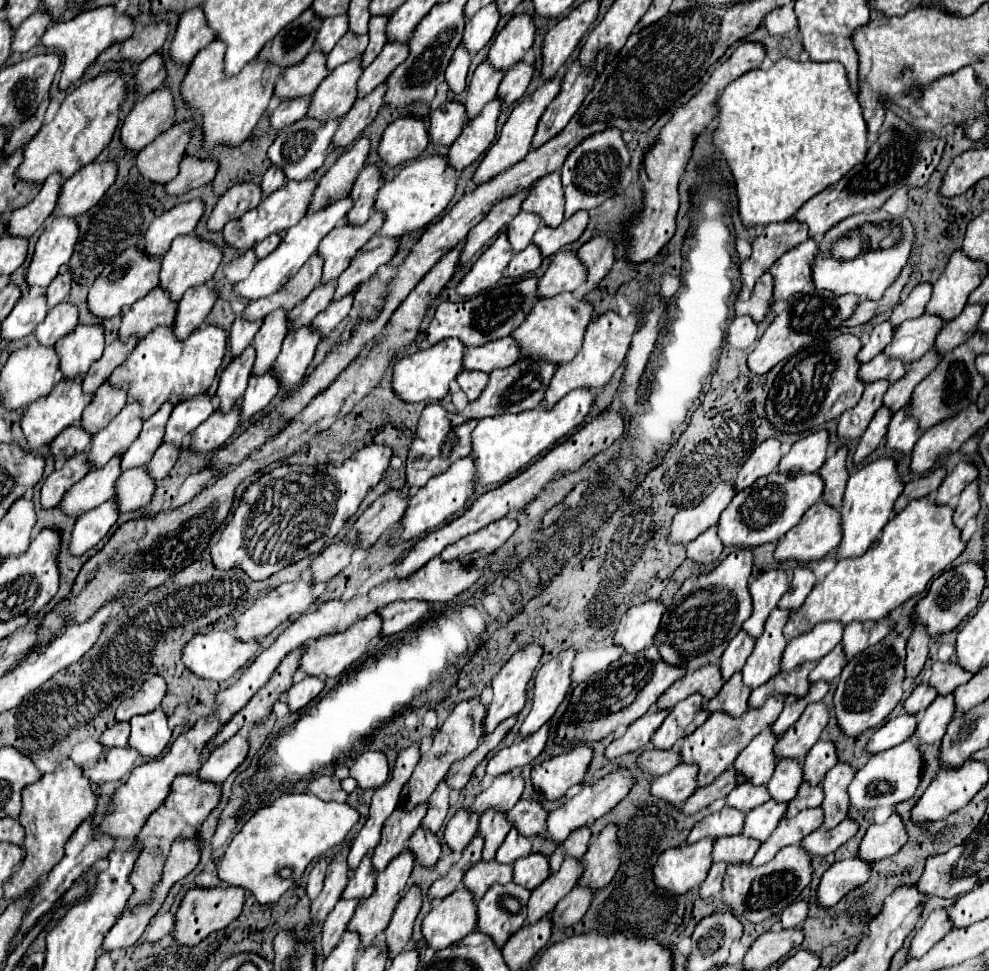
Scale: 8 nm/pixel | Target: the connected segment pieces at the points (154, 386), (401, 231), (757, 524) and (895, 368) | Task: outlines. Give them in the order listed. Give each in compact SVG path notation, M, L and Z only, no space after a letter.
M209 324L197 328L185 340L179 340L175 336L173 326L161 326L149 332L145 338L141 338L141 342L137 342L133 352L111 374L109 380L113 380L113 384L127 382L131 386L127 400L129 402L139 400L143 408L143 418L149 418L159 410L163 402L179 404L183 400L189 400L189 396L205 392L211 386L223 362L225 348L227 348L227 334L219 326Z
M429 156L407 164L391 182L385 182L377 192L375 208L385 214L381 236L401 238L413 230L425 228L435 216L439 216L451 202L457 186L457 172L449 168L445 156Z
M775 470L767 476L757 478L751 486L739 490L727 510L719 518L719 538L725 546L753 548L767 542L775 542L785 536L801 516L819 500L823 494L823 480L819 474L785 474Z
M881 352L869 364L861 366L859 376L863 382L875 382L875 380L895 382L905 376L905 364L901 360L889 358L885 352Z

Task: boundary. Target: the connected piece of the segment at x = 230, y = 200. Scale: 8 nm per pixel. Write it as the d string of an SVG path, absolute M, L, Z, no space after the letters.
M255 182L235 184L231 190L227 190L219 198L219 202L217 202L217 206L215 206L215 210L207 222L207 228L213 232L223 230L223 226L229 220L241 218L247 210L257 208L261 200L263 200L263 192L261 192L259 184L255 184Z

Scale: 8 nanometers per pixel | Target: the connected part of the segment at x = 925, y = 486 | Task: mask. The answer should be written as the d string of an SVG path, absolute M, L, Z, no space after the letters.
M939 466L939 468L931 470L931 472L927 472L927 476L921 476L921 478L917 478L917 480L911 480L911 482L905 486L903 494L897 498L897 502L895 502L895 512L901 512L901 510L903 510L911 500L915 500L915 498L923 498L923 496L927 496L927 494L935 494L937 488L939 488L939 484L943 482L945 474L947 474L947 470L945 470L943 466Z

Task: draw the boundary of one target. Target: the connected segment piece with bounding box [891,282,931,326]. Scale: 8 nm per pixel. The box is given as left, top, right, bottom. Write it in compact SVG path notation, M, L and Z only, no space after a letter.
M929 282L917 284L917 286L911 290L911 294L893 308L891 322L893 322L895 326L899 326L899 324L905 322L905 320L919 318L919 316L925 312L925 306L927 306L929 298L931 298L931 284L929 284Z

